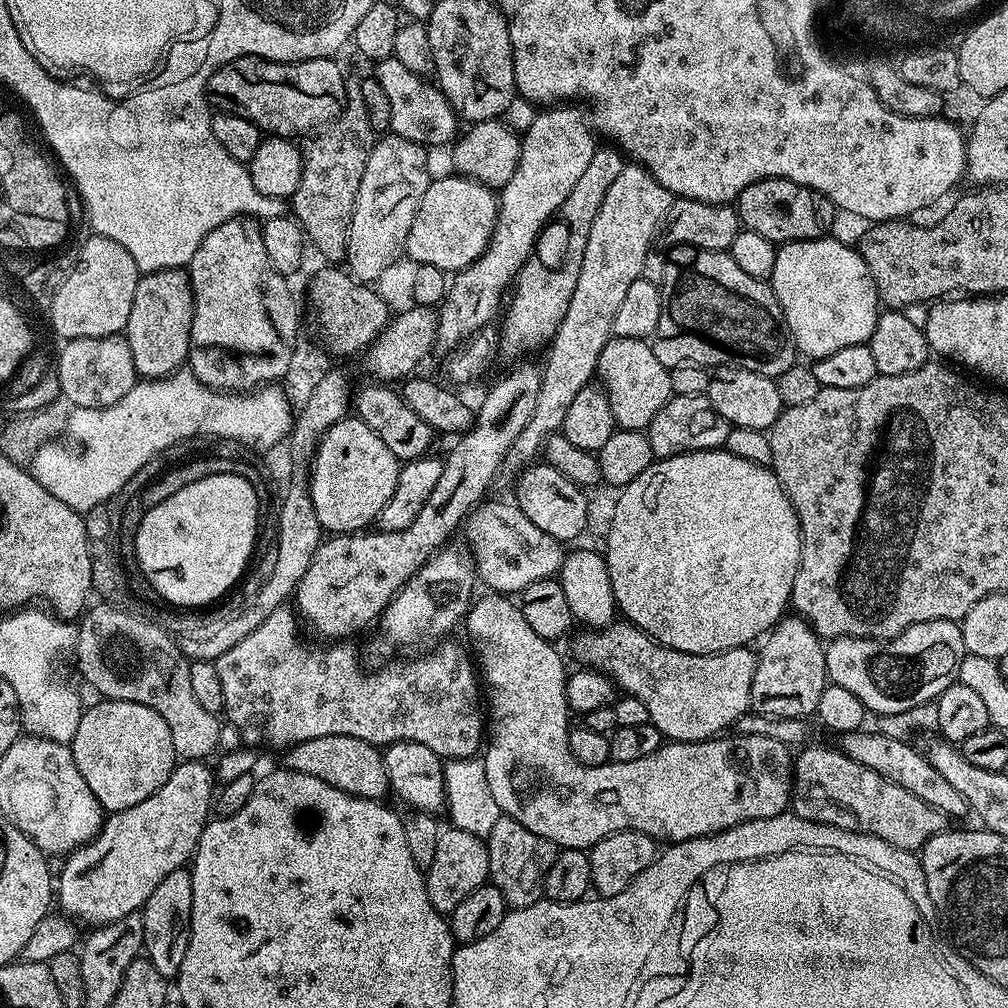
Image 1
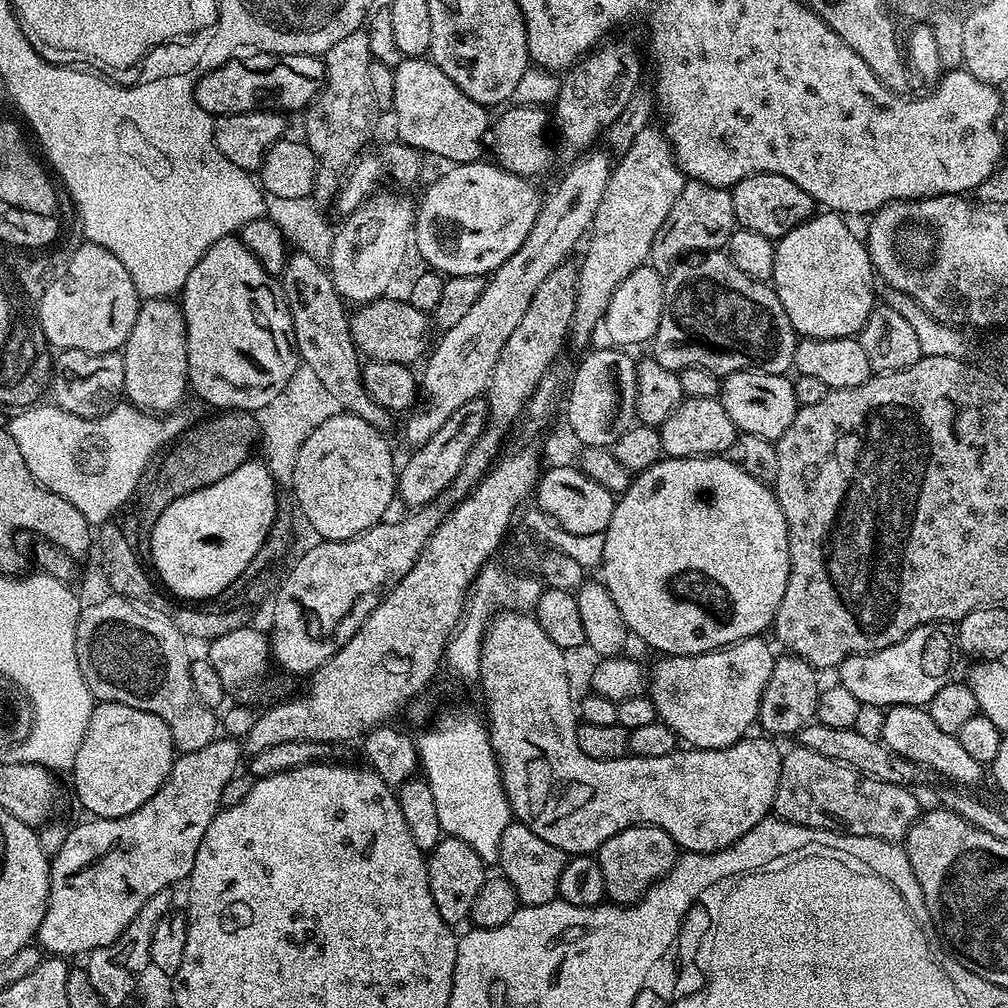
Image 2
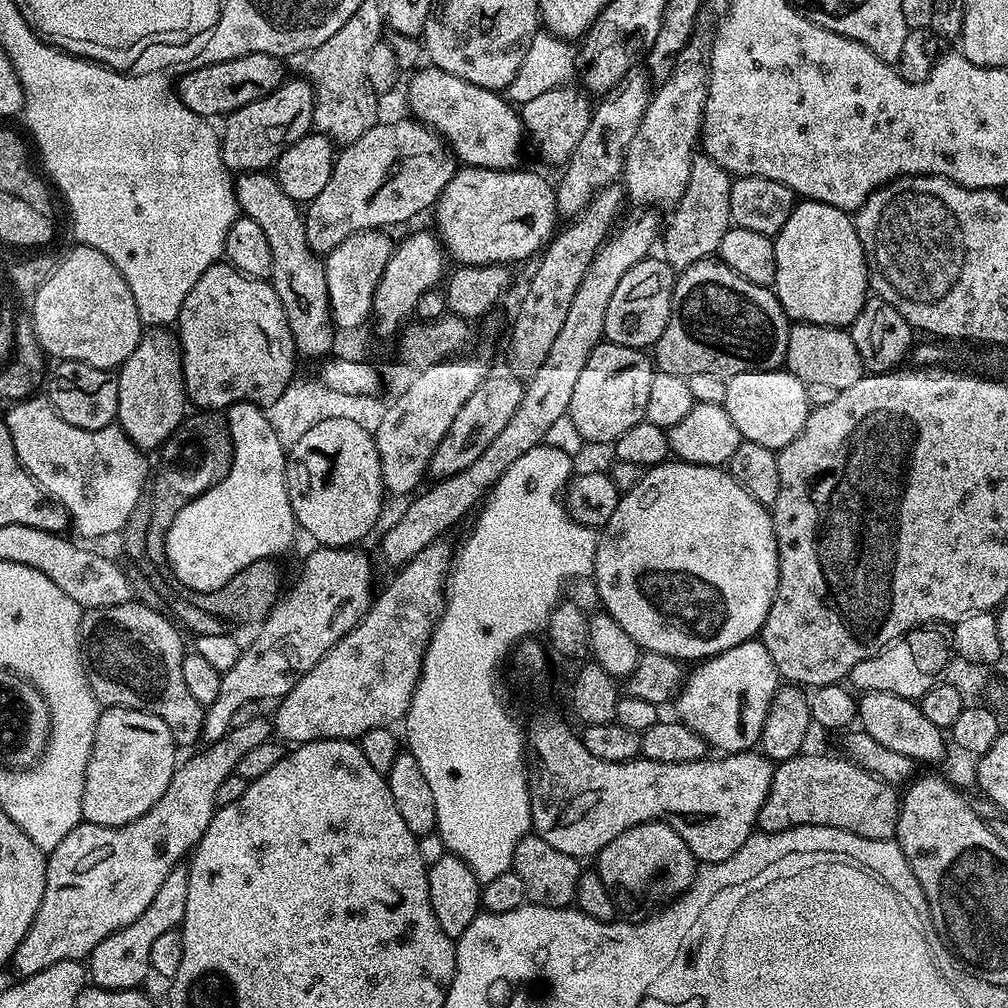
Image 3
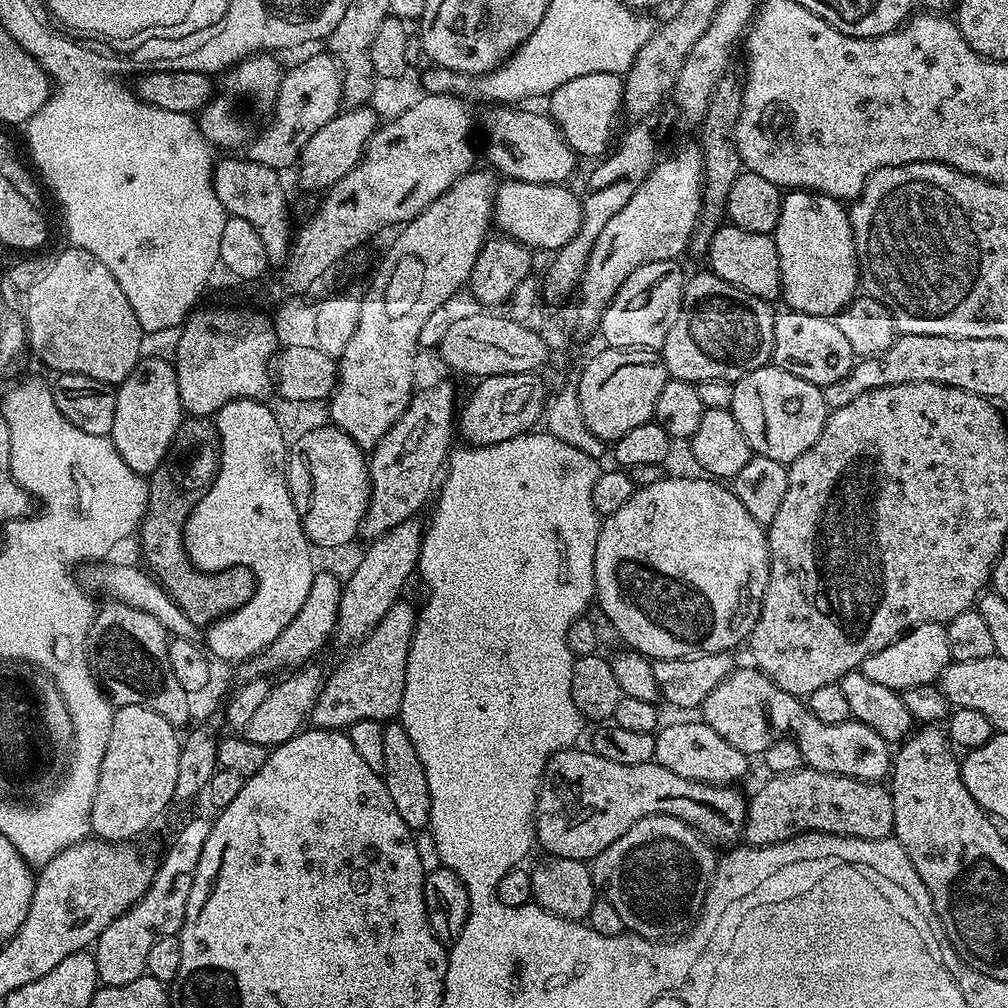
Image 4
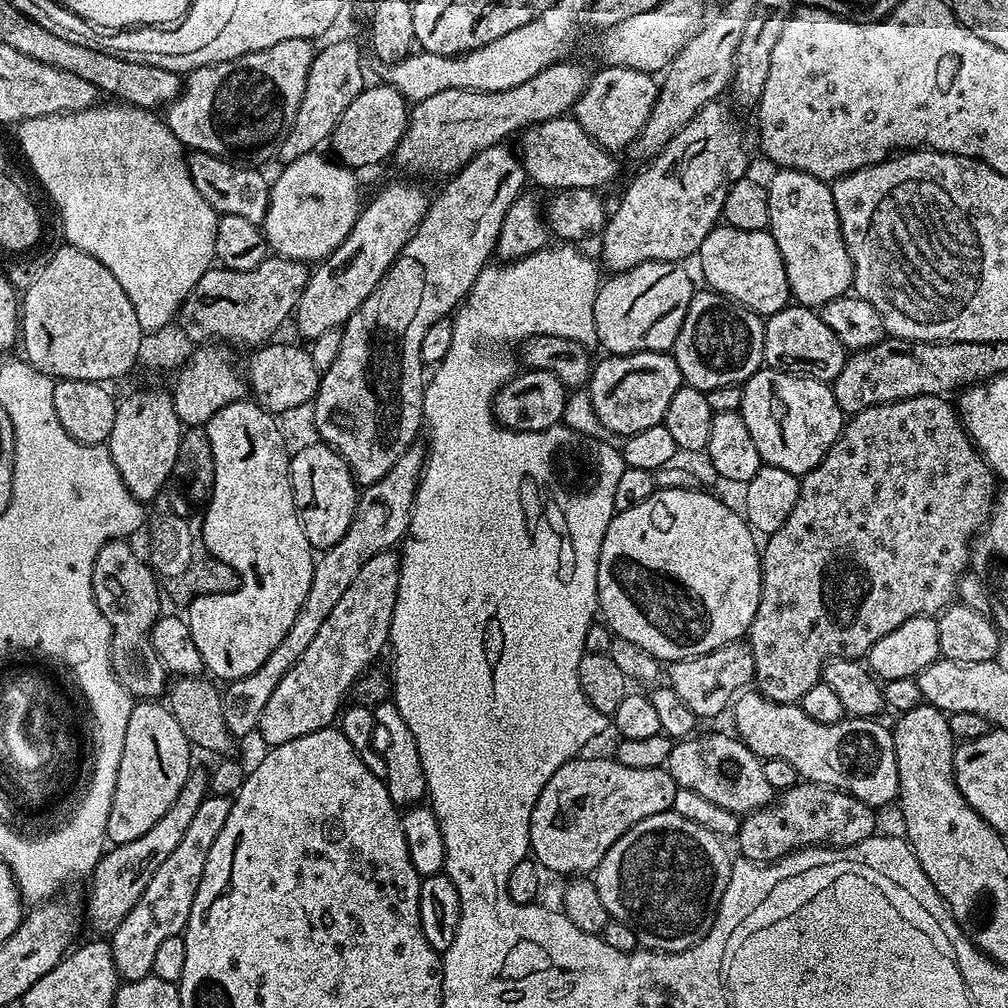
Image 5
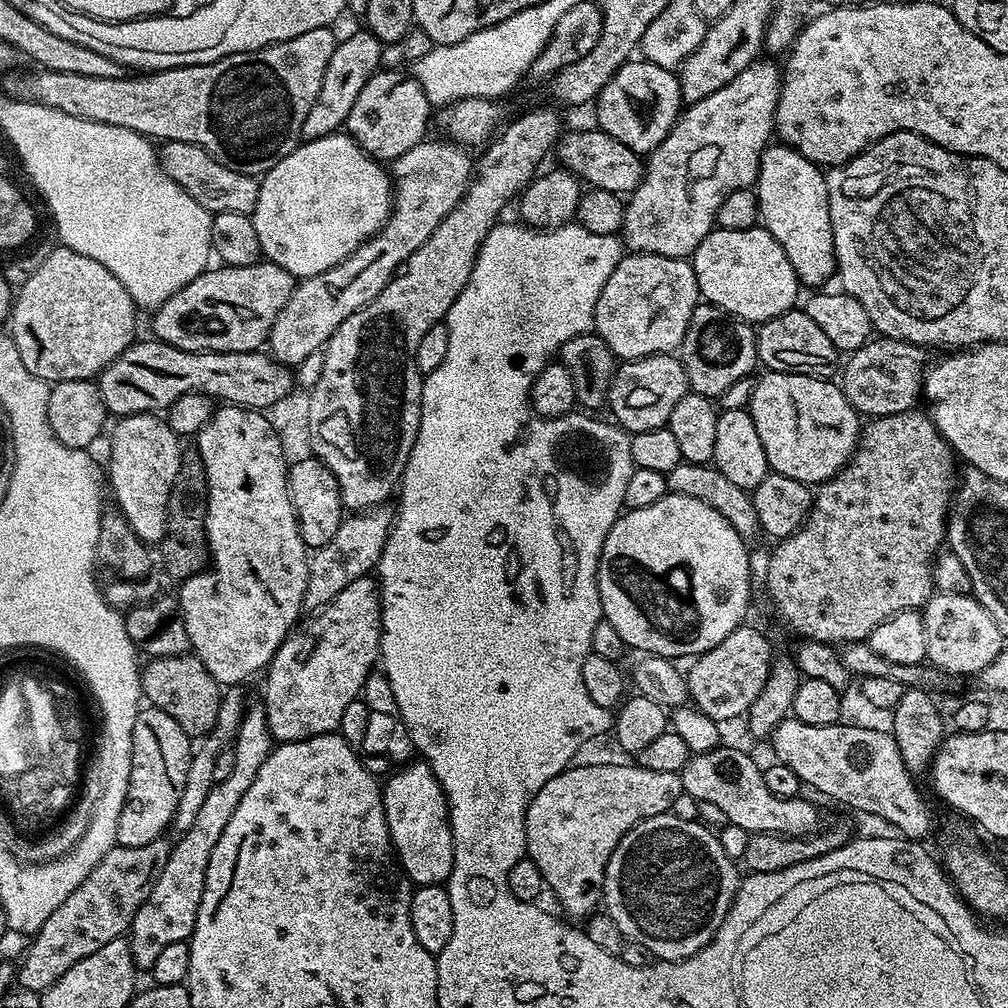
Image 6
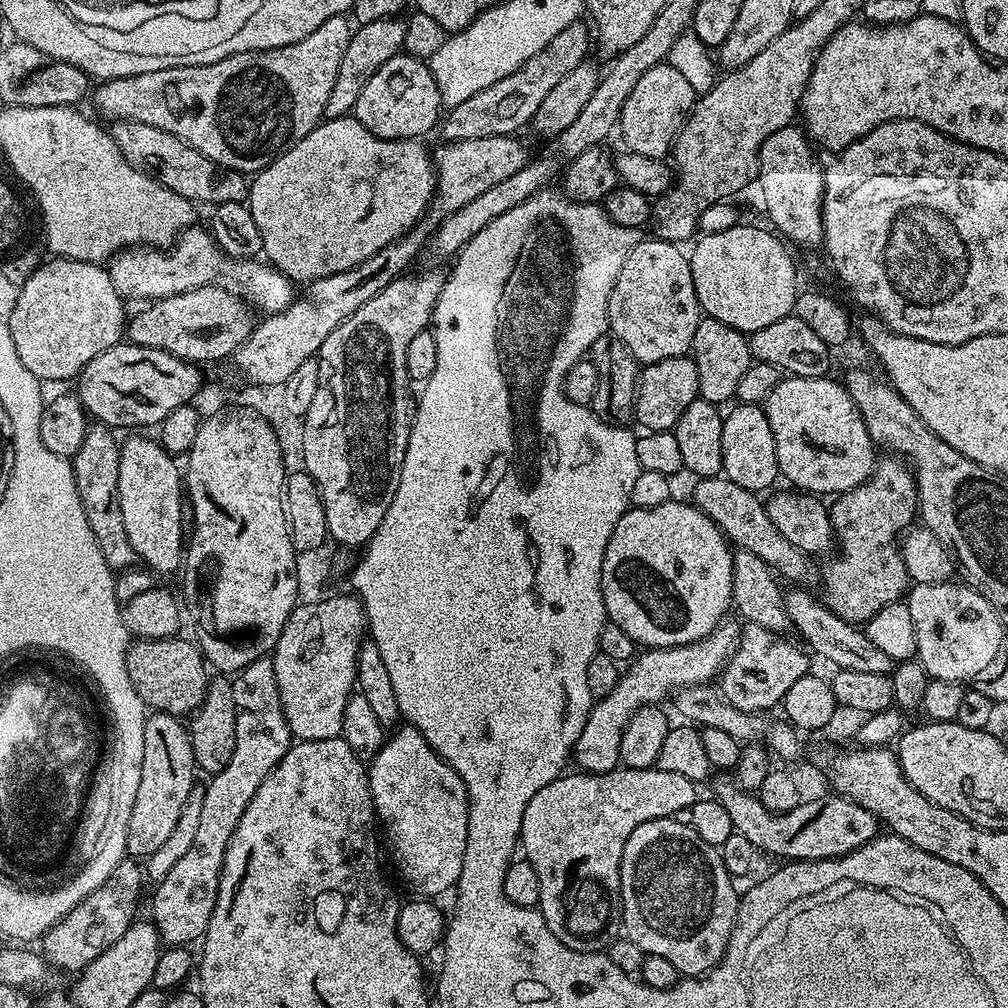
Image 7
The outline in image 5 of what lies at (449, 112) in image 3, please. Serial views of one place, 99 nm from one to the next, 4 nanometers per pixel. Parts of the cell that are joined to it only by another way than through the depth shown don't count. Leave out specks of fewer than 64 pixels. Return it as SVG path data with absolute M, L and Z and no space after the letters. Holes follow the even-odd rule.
M565 114L558 118L543 120L541 124L534 124L531 128L524 129L519 140L520 148L518 147L518 155L521 164L524 166L525 177L531 183L533 180L534 183L541 184L544 188L552 188L551 190L563 190L565 188L600 190L603 189L603 184L610 183L616 176L617 157L598 142L594 142L594 138L590 138L586 134L586 130L582 130L580 123L571 115Z

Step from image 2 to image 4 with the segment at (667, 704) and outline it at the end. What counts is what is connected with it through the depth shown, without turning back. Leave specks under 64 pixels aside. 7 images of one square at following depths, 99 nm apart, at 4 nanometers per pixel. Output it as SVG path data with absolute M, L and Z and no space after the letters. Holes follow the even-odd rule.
M755 666L747 667L737 667L727 680L714 686L714 690L710 690L710 698L706 698L702 706L704 723L718 730L730 746L742 750L749 758L755 758L775 740L785 739L791 734L800 747L805 765L814 770L873 782L883 781L889 775L889 741L870 730L870 726L853 719L837 724L818 722L818 718L814 718L814 714L797 697L779 688L765 672Z

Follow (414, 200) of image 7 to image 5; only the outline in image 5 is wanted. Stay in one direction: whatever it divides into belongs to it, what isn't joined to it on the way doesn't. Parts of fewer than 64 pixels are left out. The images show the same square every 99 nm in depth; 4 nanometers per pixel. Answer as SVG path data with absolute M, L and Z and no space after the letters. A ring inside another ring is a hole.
M315 151L287 161L280 177L271 181L268 210L262 225L264 239L269 249L285 260L307 261L308 256L327 258L350 234L362 211L357 173L327 155L320 155Z

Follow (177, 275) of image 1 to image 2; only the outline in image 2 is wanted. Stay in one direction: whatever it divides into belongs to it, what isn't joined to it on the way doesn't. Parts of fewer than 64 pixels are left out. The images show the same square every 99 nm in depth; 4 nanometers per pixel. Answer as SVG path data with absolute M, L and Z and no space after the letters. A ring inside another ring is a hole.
M172 298L145 299L138 310L138 318L134 318L134 330L130 330L130 338L126 338L122 355L127 403L149 414L175 413L184 391L187 393L190 388L183 307Z

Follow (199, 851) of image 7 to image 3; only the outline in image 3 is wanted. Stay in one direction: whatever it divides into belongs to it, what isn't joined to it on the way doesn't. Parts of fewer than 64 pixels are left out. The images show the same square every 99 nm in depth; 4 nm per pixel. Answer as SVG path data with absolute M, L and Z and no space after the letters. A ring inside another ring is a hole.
M181 866L170 870L166 882L154 894L154 902L130 922L130 926L122 926L110 938L98 942L94 946L92 955L87 957L86 968L90 973L90 980L97 988L135 988L139 989L140 984L147 976L150 976L150 946L160 935L167 932L175 932L183 925L186 914L186 893L190 890L190 878L187 867Z

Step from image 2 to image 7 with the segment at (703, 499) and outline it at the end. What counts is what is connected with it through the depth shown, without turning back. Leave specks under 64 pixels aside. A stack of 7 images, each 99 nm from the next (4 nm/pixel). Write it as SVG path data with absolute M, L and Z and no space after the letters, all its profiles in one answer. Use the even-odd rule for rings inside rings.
M673 498L668 500L662 506L654 506L653 508L634 508L629 507L624 513L623 518L618 522L618 526L614 526L614 534L610 534L610 542L606 546L606 554L602 558L602 598L604 605L608 611L607 619L611 623L616 624L622 630L626 630L626 634L630 634L630 638L637 646L649 648L673 648L674 646L682 646L683 644L693 644L702 638L712 635L712 631L719 628L725 623L724 616L733 607L732 602L732 553L729 541L724 539L724 533L717 528L716 524L699 508L691 503L679 504L679 499Z

